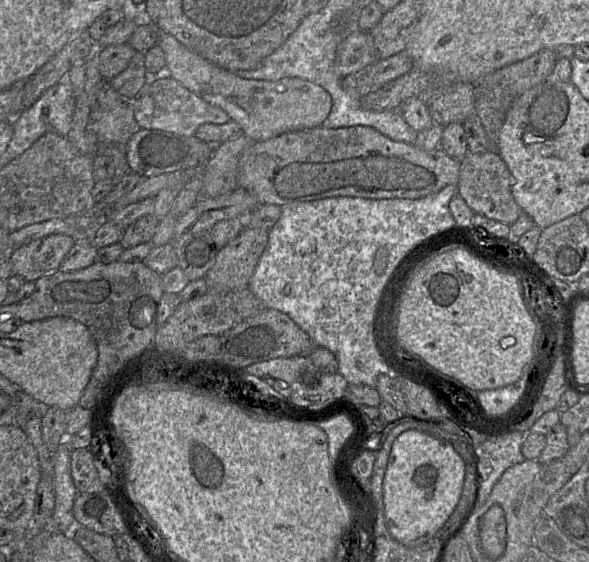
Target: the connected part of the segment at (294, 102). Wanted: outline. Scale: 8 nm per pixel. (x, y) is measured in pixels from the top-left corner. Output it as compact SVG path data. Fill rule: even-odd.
M158 32L157 44L166 59L164 73L209 104L224 110L230 120L240 126L241 133L253 142L269 140L291 131L320 127L331 110L329 93L308 80L295 77L274 81L243 79L209 62L170 34Z

